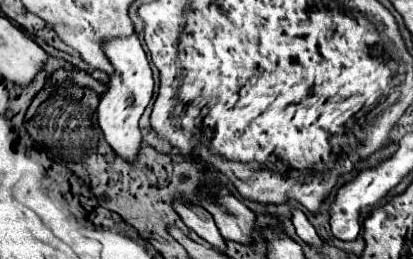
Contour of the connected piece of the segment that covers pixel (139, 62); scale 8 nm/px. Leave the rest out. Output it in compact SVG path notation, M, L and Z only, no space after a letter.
M137 35L105 41L103 51L107 53L109 61L113 63L115 75L109 79L109 89L101 97L101 103L97 107L97 123L99 123L101 131L105 133L105 139L113 147L113 151L119 157L123 157L125 161L135 161L135 157L139 157L139 149L143 145L143 137L139 131L139 117L143 115L145 107L149 105L149 101L153 97L153 77L151 77L149 59L147 59Z

